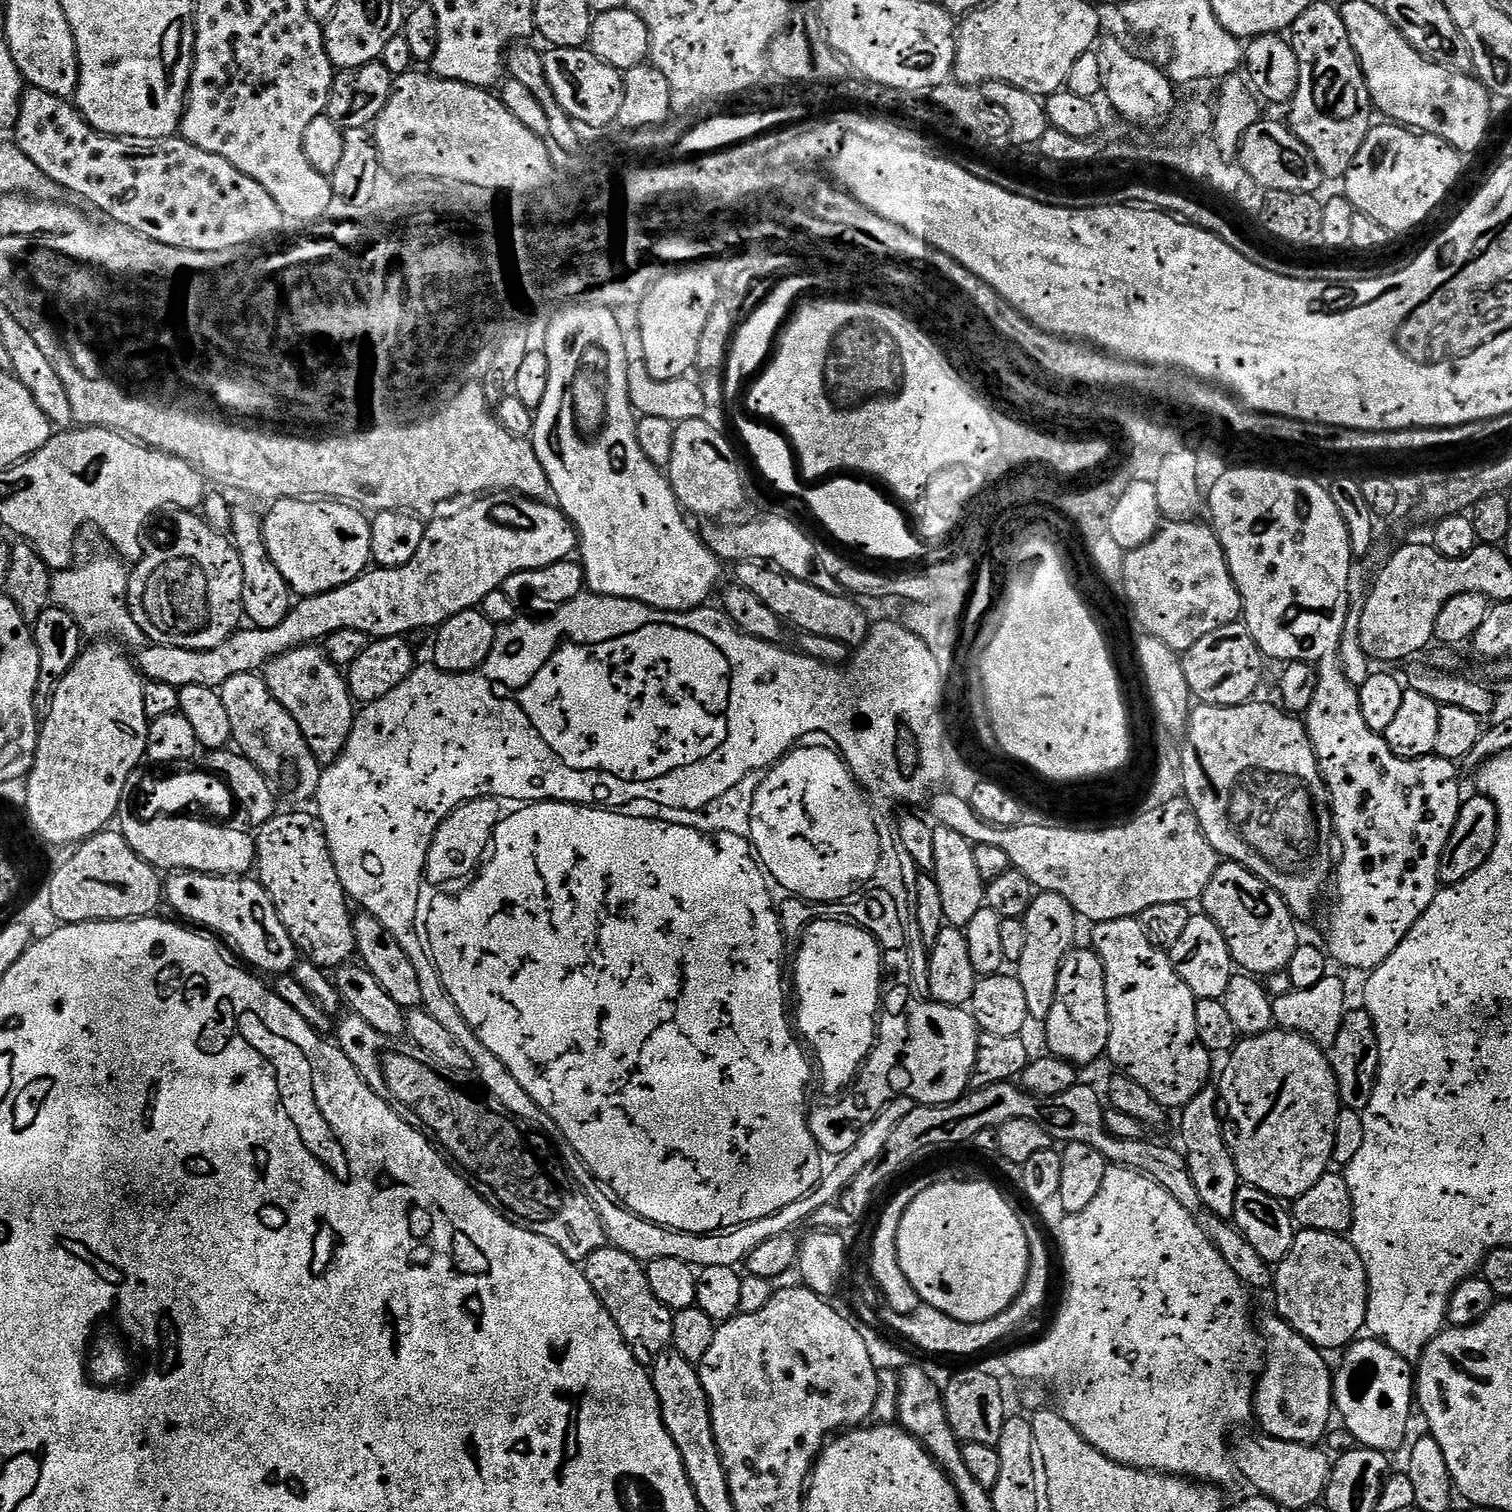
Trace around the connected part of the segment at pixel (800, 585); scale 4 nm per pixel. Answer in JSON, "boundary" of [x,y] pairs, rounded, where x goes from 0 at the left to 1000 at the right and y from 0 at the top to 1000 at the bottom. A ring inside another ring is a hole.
{"boundary":[[[490,370],[486,374],[486,386],[496,390],[516,408],[519,413],[529,415],[530,419],[544,419],[544,422],[553,422],[554,425],[562,427],[568,427],[574,421],[575,409],[568,402],[565,396],[558,393],[546,393],[546,390],[541,390],[541,388],[536,388],[524,381],[521,381],[507,372],[499,370]]]}

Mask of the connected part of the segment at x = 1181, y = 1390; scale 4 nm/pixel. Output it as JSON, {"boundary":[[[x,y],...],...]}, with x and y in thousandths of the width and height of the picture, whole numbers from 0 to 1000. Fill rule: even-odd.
{"boundary":[[[733,771],[733,772],[733,772],[733,773],[732,773],[732,774],[731,774],[731,779],[729,779],[729,787],[728,787],[728,788],[728,788],[728,789],[726,789],[726,790],[726,790],[726,791],[724,791],[724,792],[724,792],[724,795],[721,795],[721,798],[718,798],[718,800],[713,800],[713,801],[712,801],[712,802],[708,802],[708,802],[706,802],[706,804],[704,804],[704,804],[704,804],[704,805],[703,805],[703,806],[704,806],[704,808],[702,808],[702,808],[702,808],[702,810],[701,810],[701,813],[700,813],[700,813],[699,813],[699,815],[698,815],[698,817],[699,817],[699,819],[700,819],[700,819],[701,819],[701,831],[702,831],[702,832],[702,832],[702,833],[704,833],[704,844],[704,844],[704,845],[705,845],[705,846],[706,846],[706,853],[705,853],[705,853],[704,853],[704,854],[704,854],[704,863],[702,863],[702,864],[702,864],[702,865],[701,865],[701,868],[700,868],[700,869],[699,869],[699,870],[698,870],[698,874],[697,874],[697,874],[696,874],[696,876],[696,876],[696,879],[694,879],[694,880],[694,880],[694,881],[693,881],[693,882],[692,882],[692,882],[691,882],[691,884],[690,884],[690,884],[689,884],[689,885],[688,885],[688,886],[685,886],[685,887],[684,887],[684,888],[683,888],[683,889],[680,889],[680,890],[679,890],[679,890],[678,890],[678,892],[675,892],[675,892],[673,892],[673,893],[673,893],[673,894],[669,894],[669,895],[668,895],[668,896],[667,896],[667,897],[667,897],[667,907],[667,907],[667,909],[668,909],[668,909],[669,909],[669,910],[673,910],[673,911],[673,911],[673,912],[675,912],[675,913],[680,913],[680,913],[677,913],[677,914],[682,914],[682,915],[683,915],[683,915],[683,915],[683,916],[685,916],[685,917],[690,917],[690,917],[690,917],[690,918],[691,918],[691,919],[692,919],[692,920],[693,920],[693,921],[694,921],[694,921],[694,921],[694,923],[695,923],[695,925],[696,925],[696,923],[696,923],[696,925],[697,925],[697,925],[698,925],[698,929],[699,929],[699,929],[698,929],[698,929],[698,929],[698,931],[698,931],[698,931],[699,931],[699,932],[700,932],[700,933],[700,933],[700,935],[701,935],[701,936],[702,936],[702,937],[703,937],[703,938],[704,938],[704,939],[704,939],[704,940],[705,940],[705,940],[708,940],[708,943],[710,943],[710,946],[713,946],[713,948],[714,948],[714,949],[714,949],[714,950],[715,950],[715,951],[716,951],[716,952],[717,952],[717,953],[718,953],[718,954],[718,954],[718,954],[720,954],[720,955],[720,955],[720,956],[721,956],[721,956],[724,956],[724,959],[726,959],[726,960],[727,960],[727,960],[728,960],[728,961],[729,961],[729,962],[729,962],[729,963],[731,963],[731,964],[731,964],[731,964],[734,964],[734,965],[735,965],[735,966],[736,966],[736,966],[737,966],[737,967],[739,967],[739,968],[740,968],[740,968],[744,968],[744,969],[745,969],[745,970],[747,970],[747,970],[748,970],[748,971],[756,971],[756,972],[757,972],[757,973],[758,973],[758,974],[769,974],[769,974],[771,974],[771,975],[772,975],[772,976],[774,976],[774,976],[780,976],[780,977],[781,977],[781,978],[788,978],[788,978],[788,978],[788,979],[789,979],[789,979],[791,979],[791,980],[801,980],[801,981],[802,981],[802,981],[802,981],[802,982],[804,982],[804,983],[810,983],[810,981],[811,981],[811,980],[812,980],[812,979],[812,979],[812,978],[813,978],[813,978],[814,978],[814,976],[816,976],[816,971],[815,971],[815,969],[815,969],[815,968],[814,968],[814,968],[813,968],[813,949],[813,949],[813,950],[812,950],[812,946],[813,946],[813,946],[814,946],[814,944],[817,944],[817,944],[819,944],[819,943],[819,943],[819,942],[823,942],[823,941],[824,941],[824,940],[825,940],[825,939],[825,939],[825,938],[826,938],[826,939],[827,939],[827,940],[827,940],[827,939],[828,939],[828,938],[829,938],[829,937],[829,937],[829,932],[829,932],[829,926],[829,926],[829,925],[830,925],[830,924],[831,924],[831,917],[831,917],[831,912],[832,912],[832,911],[833,911],[833,909],[833,909],[833,908],[834,908],[834,904],[835,904],[835,887],[834,887],[834,884],[833,884],[833,884],[833,884],[833,883],[832,883],[832,881],[831,881],[831,879],[831,879],[831,878],[830,878],[830,878],[829,878],[829,879],[828,879],[828,873],[827,873],[827,872],[827,872],[827,871],[825,871],[825,857],[825,857],[825,856],[825,856],[825,856],[826,856],[826,855],[825,855],[825,854],[825,854],[825,854],[824,854],[824,850],[823,850],[823,849],[823,849],[823,849],[821,849],[821,848],[821,848],[821,847],[820,847],[820,846],[819,846],[819,845],[819,845],[819,843],[816,843],[816,840],[813,840],[813,837],[811,837],[811,835],[810,835],[810,834],[810,834],[810,833],[809,833],[809,832],[808,832],[808,829],[806,829],[806,827],[805,827],[805,826],[804,826],[804,825],[804,825],[804,824],[802,824],[802,823],[802,823],[802,822],[800,822],[800,821],[799,821],[799,817],[798,817],[798,816],[798,816],[798,815],[796,815],[796,814],[795,814],[795,813],[794,813],[794,812],[794,812],[794,808],[793,808],[793,806],[792,806],[792,805],[791,805],[791,804],[790,804],[790,804],[789,804],[789,804],[788,804],[788,803],[787,803],[787,802],[786,802],[786,802],[788,802],[788,801],[786,801],[786,800],[786,800],[786,799],[785,799],[785,798],[784,798],[784,797],[784,797],[784,796],[782,796],[782,796],[782,796],[782,795],[779,795],[779,794],[778,794],[778,794],[778,794],[778,793],[777,793],[777,792],[776,792],[776,792],[775,792],[775,791],[774,791],[774,790],[774,790],[774,787],[771,787],[771,786],[771,786],[771,786],[769,786],[769,785],[769,785],[769,784],[767,784],[767,783],[767,783],[767,782],[766,782],[766,781],[765,781],[765,780],[764,780],[764,780],[763,780],[763,779],[761,779],[761,778],[760,778],[760,778],[759,778],[759,777],[758,777],[758,776],[755,776],[755,776],[755,776],[755,775],[751,775],[751,774],[750,774],[750,773],[749,773],[749,772],[742,772],[742,772],[740,772],[740,771]]]}

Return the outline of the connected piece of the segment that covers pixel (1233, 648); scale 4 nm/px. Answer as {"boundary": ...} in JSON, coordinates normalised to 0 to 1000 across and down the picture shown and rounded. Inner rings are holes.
{"boundary":[[[818,411],[806,414],[806,417],[798,419],[798,422],[792,422],[792,425],[790,425],[790,427],[782,432],[782,438],[784,454],[793,465],[819,467],[826,465],[830,461],[828,460],[836,450],[837,435],[832,425],[829,425],[825,415],[822,411]]]}

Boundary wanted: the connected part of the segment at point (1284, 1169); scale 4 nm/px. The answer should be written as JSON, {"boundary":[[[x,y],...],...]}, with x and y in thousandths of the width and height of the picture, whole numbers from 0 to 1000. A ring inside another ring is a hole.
{"boundary":[[[839,681],[831,685],[823,685],[818,690],[817,692],[815,694],[812,699],[812,701],[813,700],[812,704],[810,705],[810,710],[807,712],[806,724],[809,737],[811,739],[810,754],[812,757],[813,761],[815,761],[815,765],[819,771],[819,776],[821,781],[826,786],[831,786],[837,790],[840,790],[843,794],[856,795],[861,790],[864,790],[864,787],[866,787],[866,784],[869,784],[869,782],[872,782],[872,779],[874,779],[876,775],[879,774],[880,771],[882,769],[882,750],[884,749],[884,743],[885,742],[885,737],[888,731],[886,729],[886,724],[885,724],[885,718],[884,718],[884,711],[881,707],[880,700],[877,698],[876,694],[872,693],[862,683],[856,681],[849,681],[852,683],[844,682]]]}

